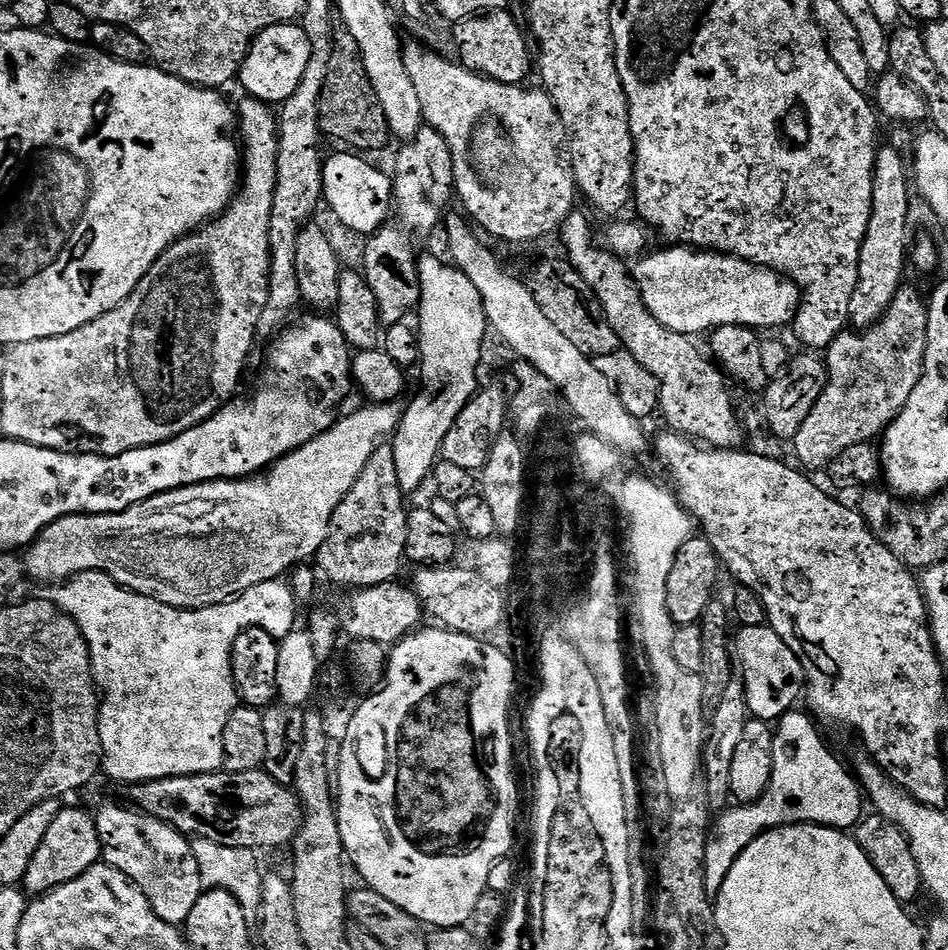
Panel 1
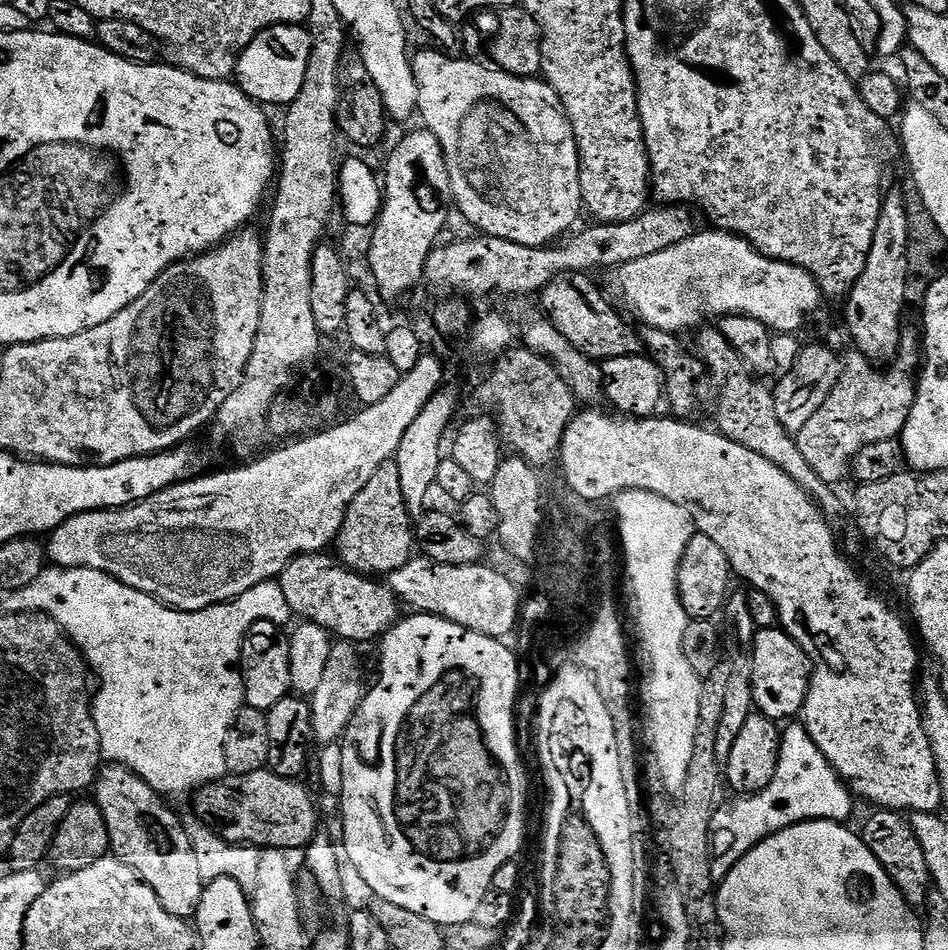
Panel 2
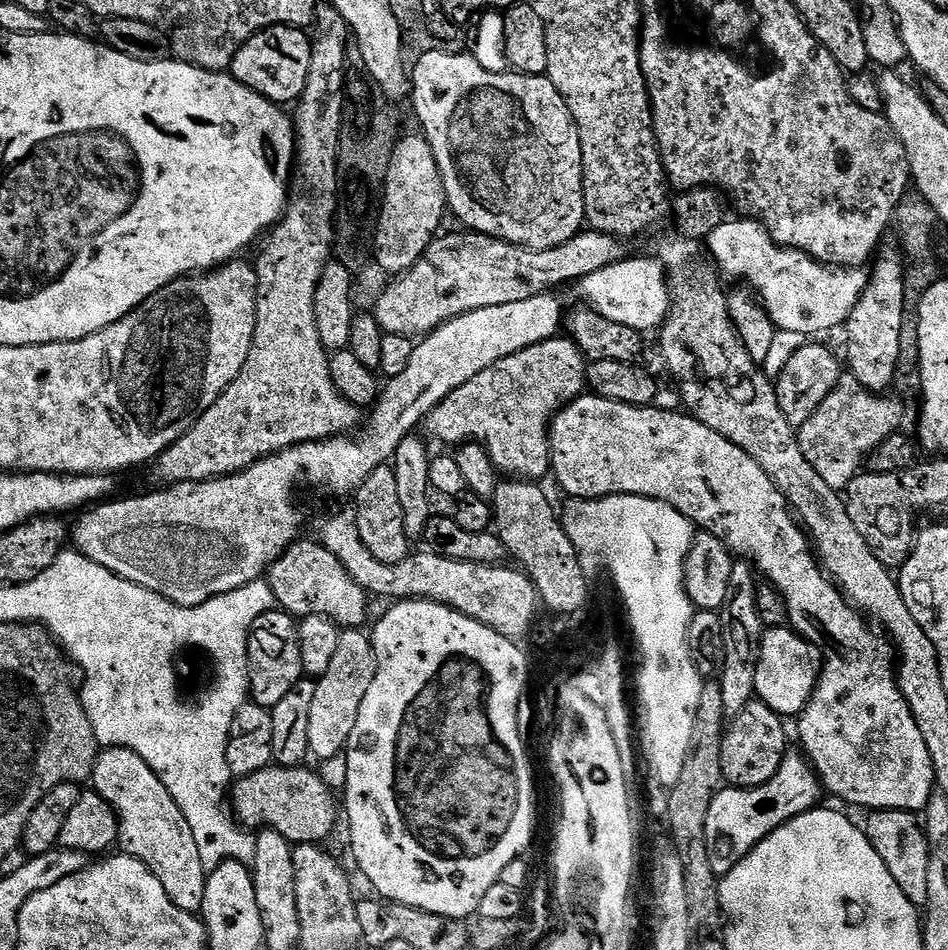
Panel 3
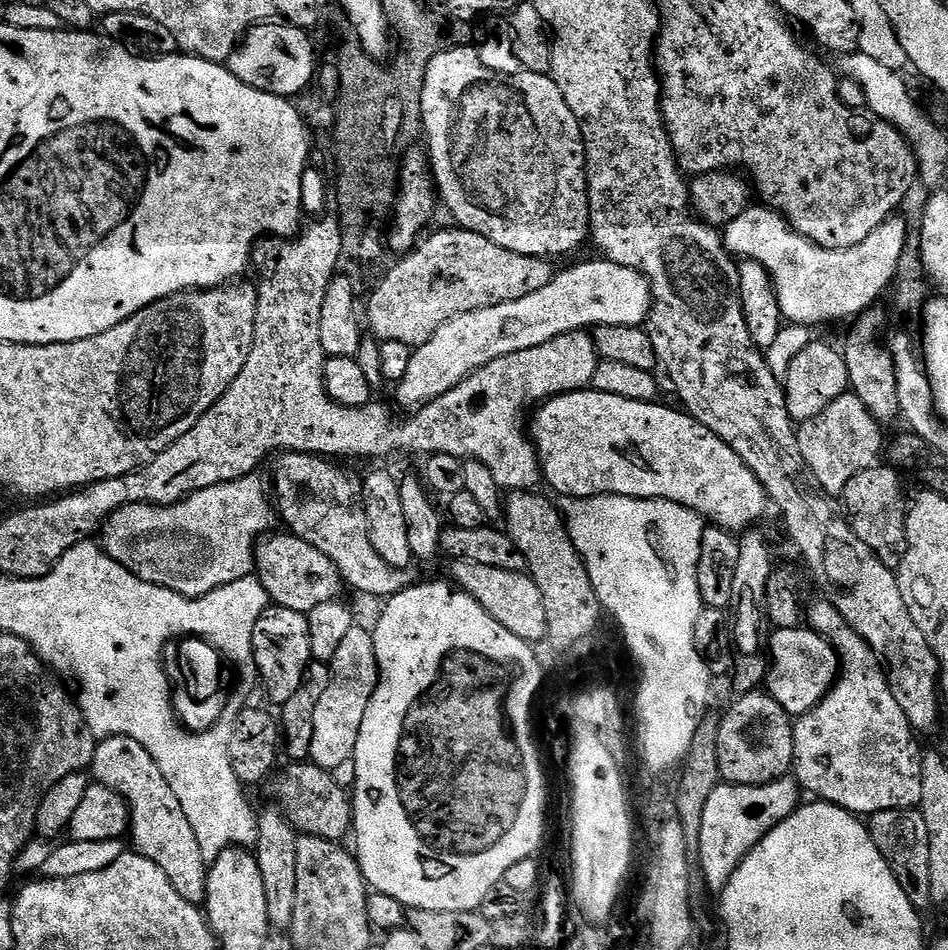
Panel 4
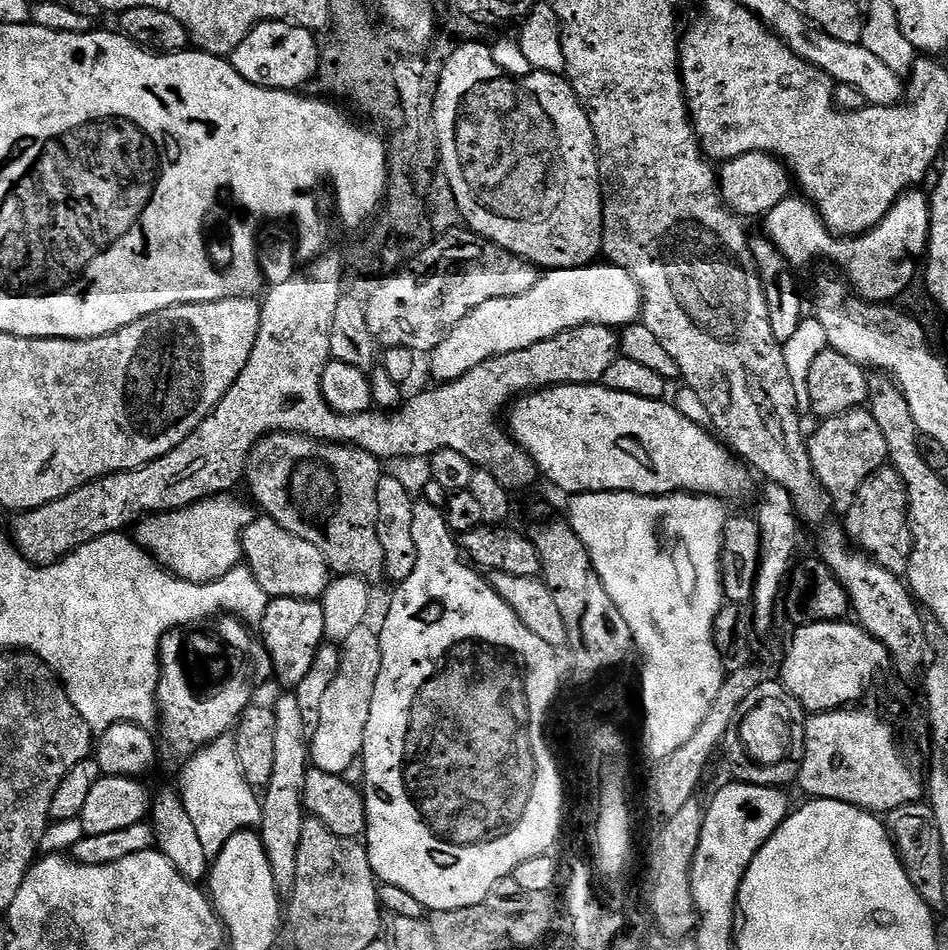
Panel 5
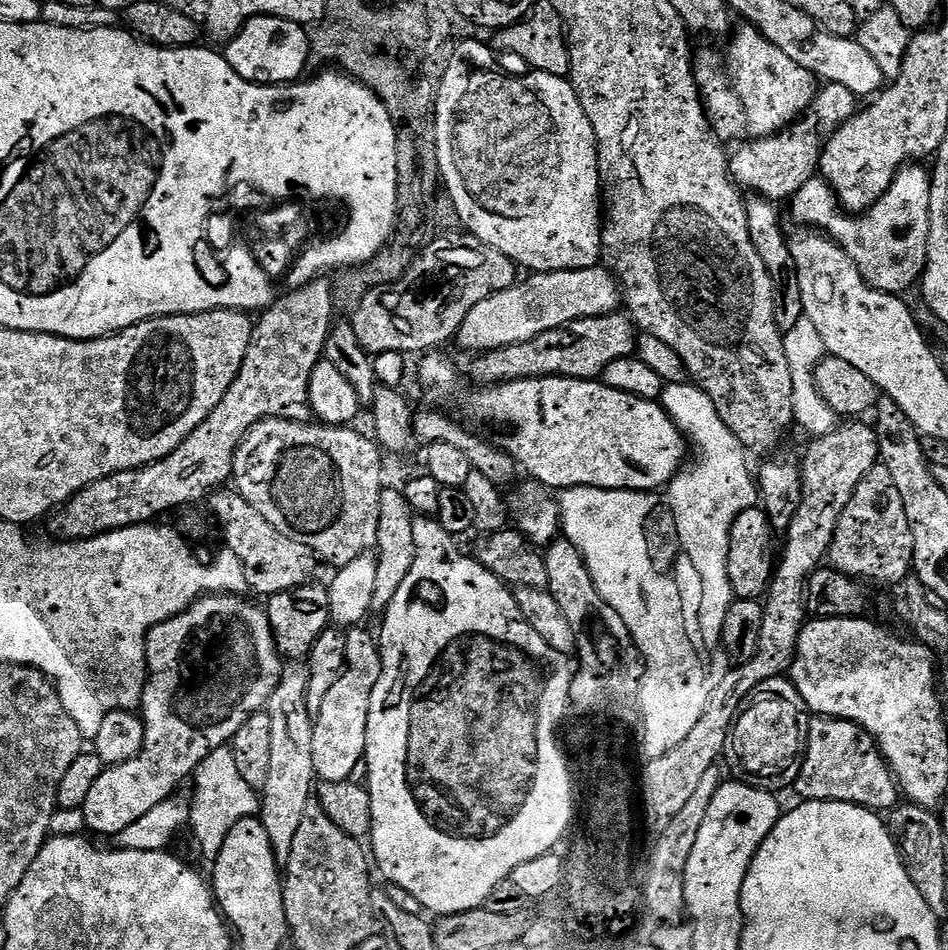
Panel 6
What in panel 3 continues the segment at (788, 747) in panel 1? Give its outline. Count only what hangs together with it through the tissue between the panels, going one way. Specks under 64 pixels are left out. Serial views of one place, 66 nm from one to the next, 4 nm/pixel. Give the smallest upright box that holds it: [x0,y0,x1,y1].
[706,751,822,878]

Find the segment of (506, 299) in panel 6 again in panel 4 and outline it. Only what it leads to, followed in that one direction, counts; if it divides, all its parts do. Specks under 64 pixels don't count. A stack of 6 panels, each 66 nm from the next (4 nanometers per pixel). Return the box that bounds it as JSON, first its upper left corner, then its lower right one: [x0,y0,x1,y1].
[395,258,653,410]

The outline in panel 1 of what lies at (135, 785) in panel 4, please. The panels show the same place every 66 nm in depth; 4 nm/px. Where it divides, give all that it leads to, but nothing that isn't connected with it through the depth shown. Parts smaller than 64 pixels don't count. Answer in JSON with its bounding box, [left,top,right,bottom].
[95,804,205,925]

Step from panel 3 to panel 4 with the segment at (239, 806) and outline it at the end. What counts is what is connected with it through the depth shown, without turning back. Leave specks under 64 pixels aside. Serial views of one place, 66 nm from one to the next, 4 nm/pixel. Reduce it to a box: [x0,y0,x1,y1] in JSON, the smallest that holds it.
[276,762,352,842]

